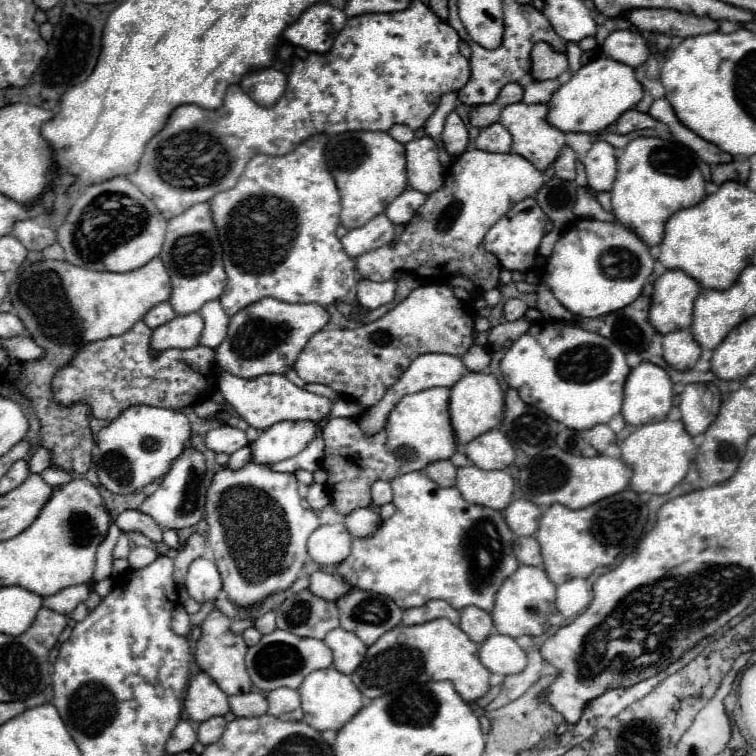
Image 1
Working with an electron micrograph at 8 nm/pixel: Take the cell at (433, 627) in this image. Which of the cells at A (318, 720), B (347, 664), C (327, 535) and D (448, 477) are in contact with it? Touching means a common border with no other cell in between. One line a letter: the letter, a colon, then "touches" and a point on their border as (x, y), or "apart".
A: touches (354, 683)
B: touches (362, 661)
C: apart
D: apart

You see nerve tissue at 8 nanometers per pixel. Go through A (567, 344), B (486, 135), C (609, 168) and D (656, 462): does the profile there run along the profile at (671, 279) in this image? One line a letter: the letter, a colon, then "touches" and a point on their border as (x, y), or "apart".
A: apart
B: apart
C: apart
D: apart

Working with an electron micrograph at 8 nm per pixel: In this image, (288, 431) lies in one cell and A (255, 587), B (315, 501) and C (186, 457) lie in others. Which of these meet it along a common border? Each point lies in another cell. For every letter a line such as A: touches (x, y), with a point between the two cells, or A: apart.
A: touches (258, 463)
B: apart
C: apart

